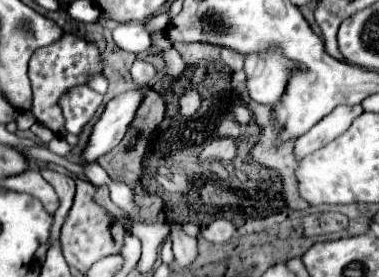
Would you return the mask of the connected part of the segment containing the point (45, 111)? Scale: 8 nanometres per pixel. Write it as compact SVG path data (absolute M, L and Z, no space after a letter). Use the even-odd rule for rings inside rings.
M63 33L63 37L47 47L33 53L29 61L29 79L33 83L33 115L35 119L51 129L57 137L65 137L65 119L59 107L59 99L77 85L87 85L93 75L103 75L103 61L97 43L85 41L73 33Z

